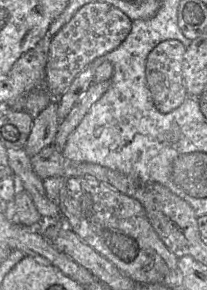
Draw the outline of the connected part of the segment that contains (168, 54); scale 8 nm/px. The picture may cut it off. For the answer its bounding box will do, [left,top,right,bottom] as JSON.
[145,40,189,113]

